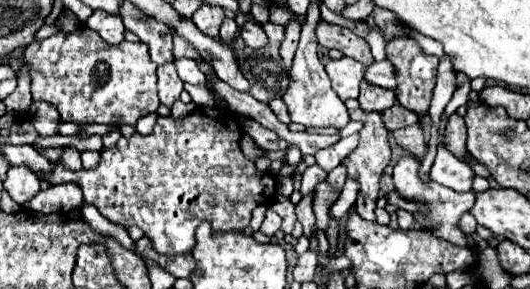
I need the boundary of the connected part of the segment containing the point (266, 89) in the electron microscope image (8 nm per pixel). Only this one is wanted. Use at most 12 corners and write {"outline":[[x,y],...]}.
{"outline":[[264,23],[268,45],[234,51],[250,95],[268,103],[288,87],[284,27]]}

